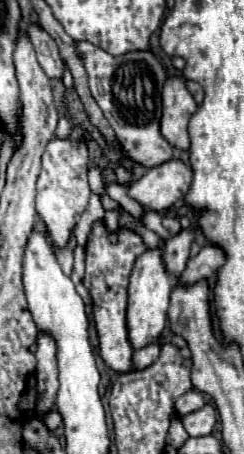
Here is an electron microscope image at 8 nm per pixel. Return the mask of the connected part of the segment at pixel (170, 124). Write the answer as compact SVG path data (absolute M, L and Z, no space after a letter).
M169 77L163 87L161 133L177 149L189 149L189 119L197 111L197 103L185 87L183 79Z

